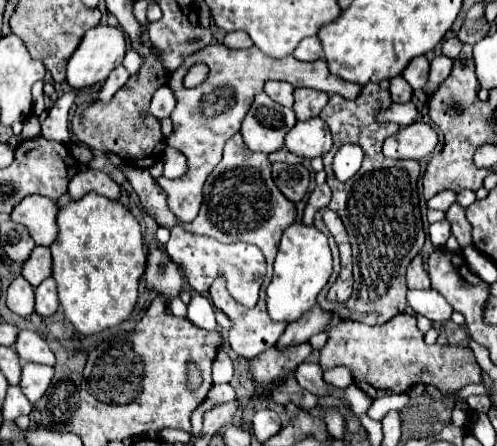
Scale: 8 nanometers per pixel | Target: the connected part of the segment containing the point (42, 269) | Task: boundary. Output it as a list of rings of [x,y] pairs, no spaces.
[[[34,247],[28,261],[22,265],[22,277],[32,285],[40,285],[46,277],[52,275],[52,257],[48,247]]]

